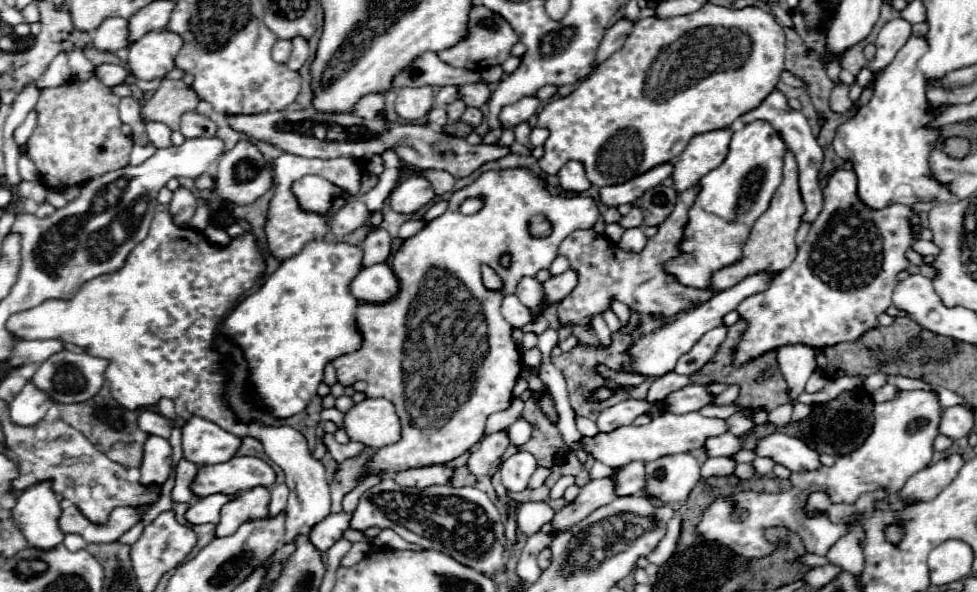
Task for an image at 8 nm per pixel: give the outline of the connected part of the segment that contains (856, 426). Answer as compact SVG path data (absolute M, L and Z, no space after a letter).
M855 389L855 391L845 391L841 393L837 399L821 403L821 405L813 405L813 411L809 417L805 417L799 423L789 423L785 427L775 427L773 423L763 423L763 425L753 425L753 429L745 435L741 435L741 443L743 449L753 449L755 443L759 439L763 439L763 435L771 435L771 433L787 433L787 435L797 435L799 439L803 439L811 449L819 451L819 453L829 453L829 455L847 455L851 451L855 451L855 447L859 447L859 443L863 443L863 439L867 439L867 435L871 433L873 427L873 399L865 389Z

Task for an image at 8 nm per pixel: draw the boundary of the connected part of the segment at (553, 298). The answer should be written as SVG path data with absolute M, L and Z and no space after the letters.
M571 269L561 273L561 275L557 275L557 277L549 277L543 283L543 307L539 311L533 311L531 317L535 319L539 313L543 313L553 303L559 303L561 299L565 299L575 289L575 283L577 283L577 275Z

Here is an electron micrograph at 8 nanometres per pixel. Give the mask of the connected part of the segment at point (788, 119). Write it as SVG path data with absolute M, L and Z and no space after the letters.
M773 89L767 99L751 113L743 115L743 123L751 123L751 121L757 121L757 119L765 119L769 121L785 139L787 143L787 149L795 155L797 163L799 163L799 187L801 187L801 195L803 195L803 201L805 201L805 207L807 207L807 213L805 213L805 221L813 221L819 211L823 209L823 189L819 185L819 169L823 165L823 149L819 147L809 123L807 123L807 117L797 111L797 109L791 109L789 103L787 103L787 97L779 91L779 89Z

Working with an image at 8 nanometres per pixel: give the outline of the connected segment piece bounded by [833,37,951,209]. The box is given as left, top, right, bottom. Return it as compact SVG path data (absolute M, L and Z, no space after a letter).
M909 37L897 51L891 65L875 77L873 97L869 103L863 105L851 121L845 121L837 129L833 141L835 153L853 165L859 179L857 197L871 209L883 209L893 203L945 203L951 195L947 187L935 183L935 179L927 175L927 155L939 137L935 129L925 127L933 117L927 113L925 81L917 67L917 61L925 51L927 41L923 37Z

